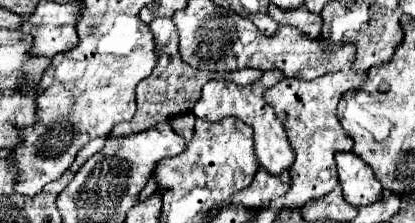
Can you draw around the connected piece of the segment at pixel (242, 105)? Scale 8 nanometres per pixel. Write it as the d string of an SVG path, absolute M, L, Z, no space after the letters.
M279 70L265 72L257 82L247 84L247 86L239 86L239 84L223 82L223 80L209 80L203 88L201 100L193 108L193 114L201 120L217 122L217 120L223 120L227 116L233 116L233 118L239 118L245 124L249 124L255 130L255 156L259 160L259 166L271 174L283 172L295 160L293 148L291 148L287 134L285 134L285 128L283 128L283 118L263 100L265 90L275 86L279 80L283 80L283 74Z

